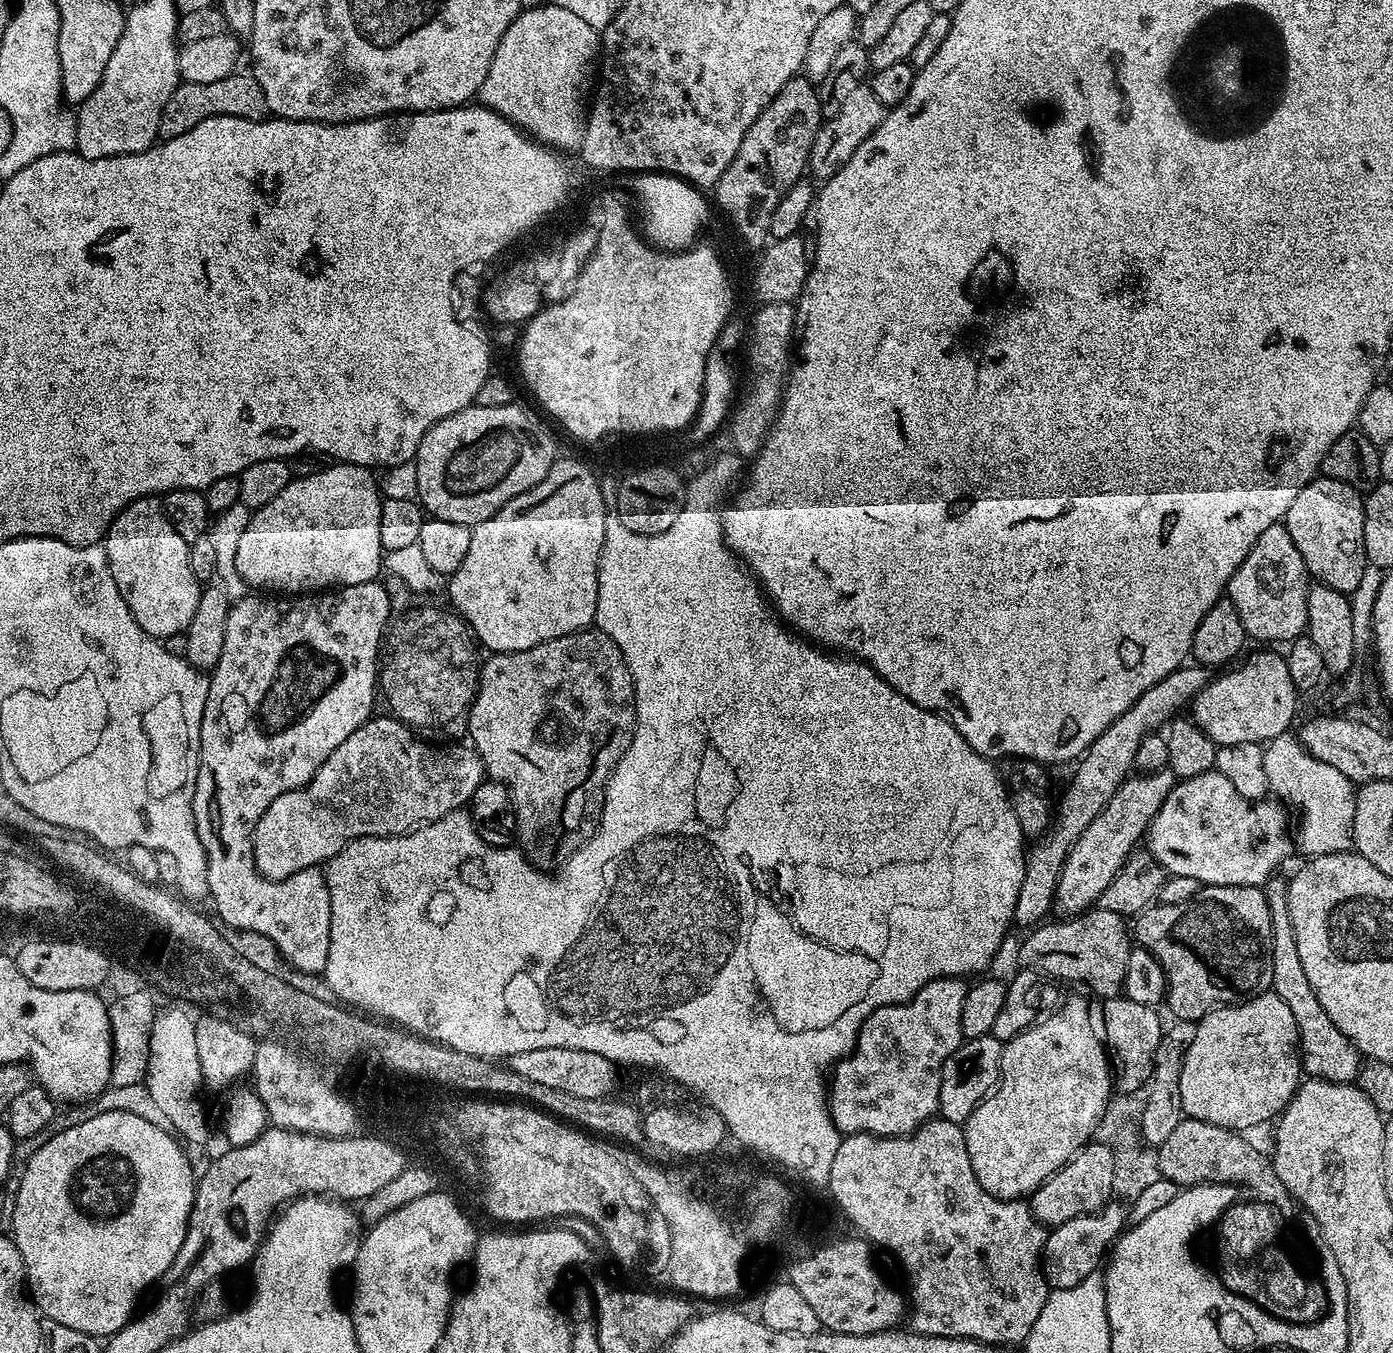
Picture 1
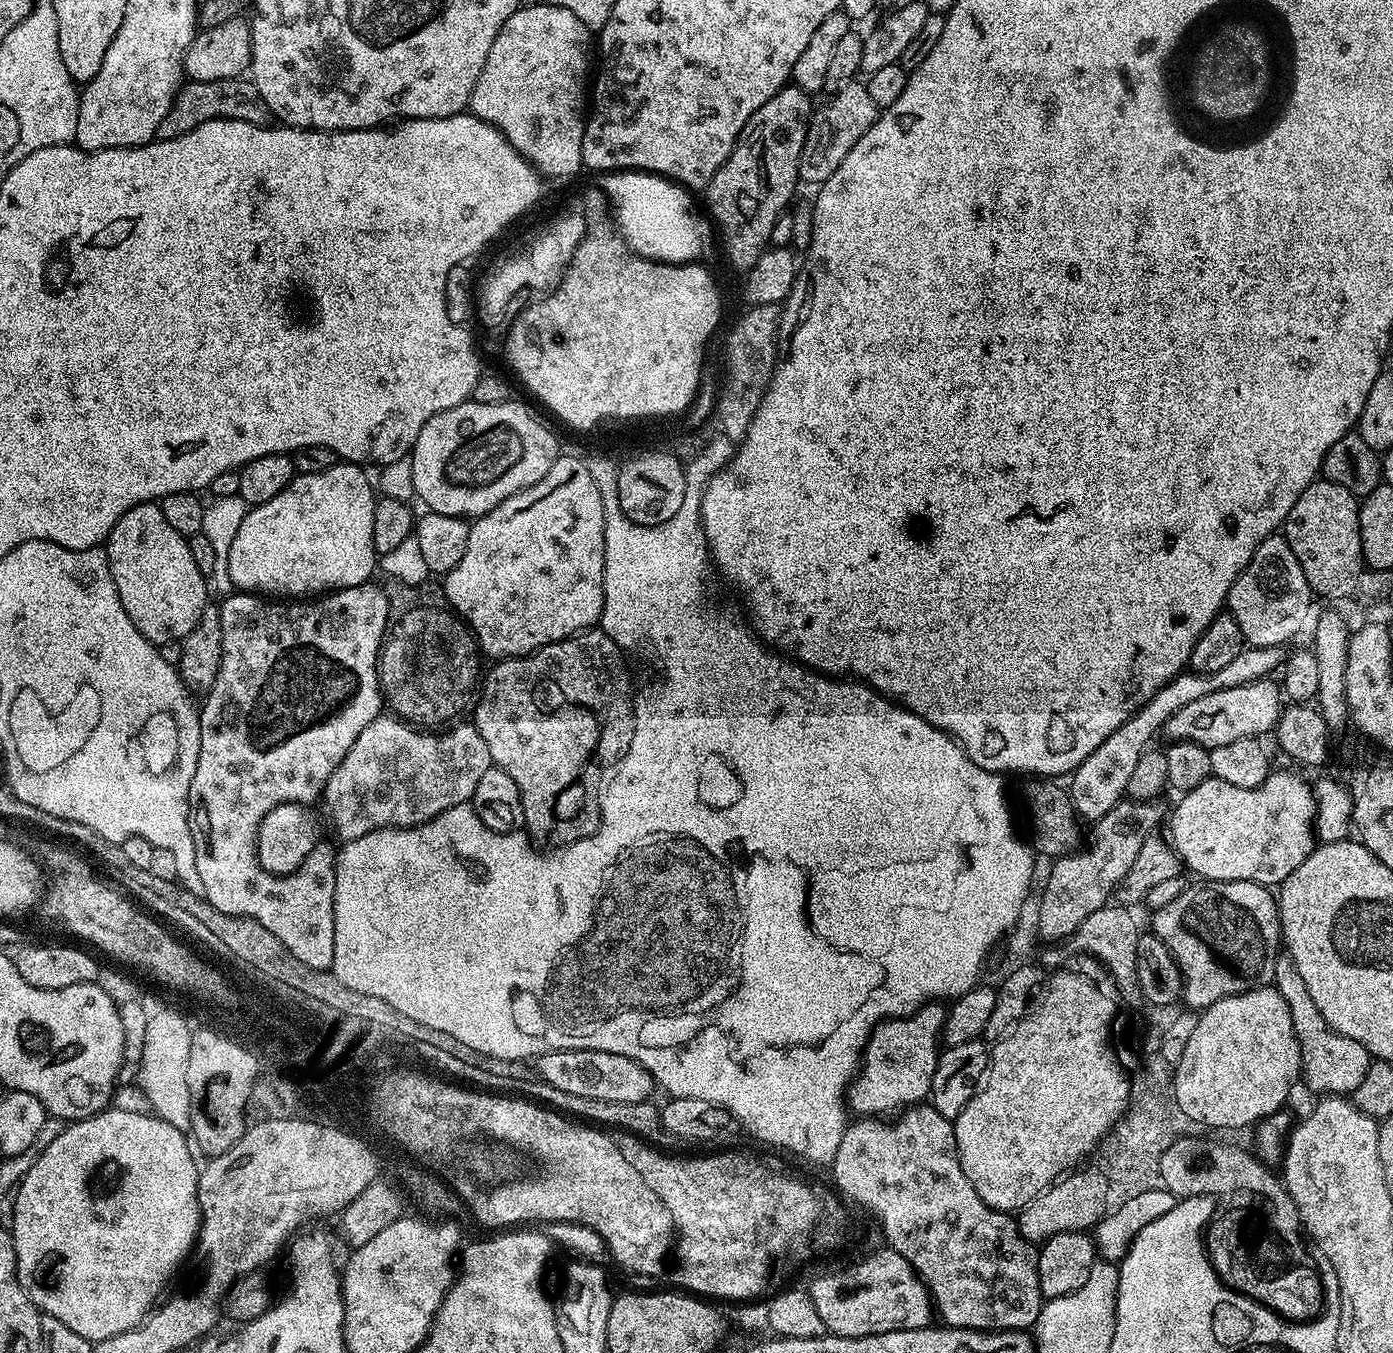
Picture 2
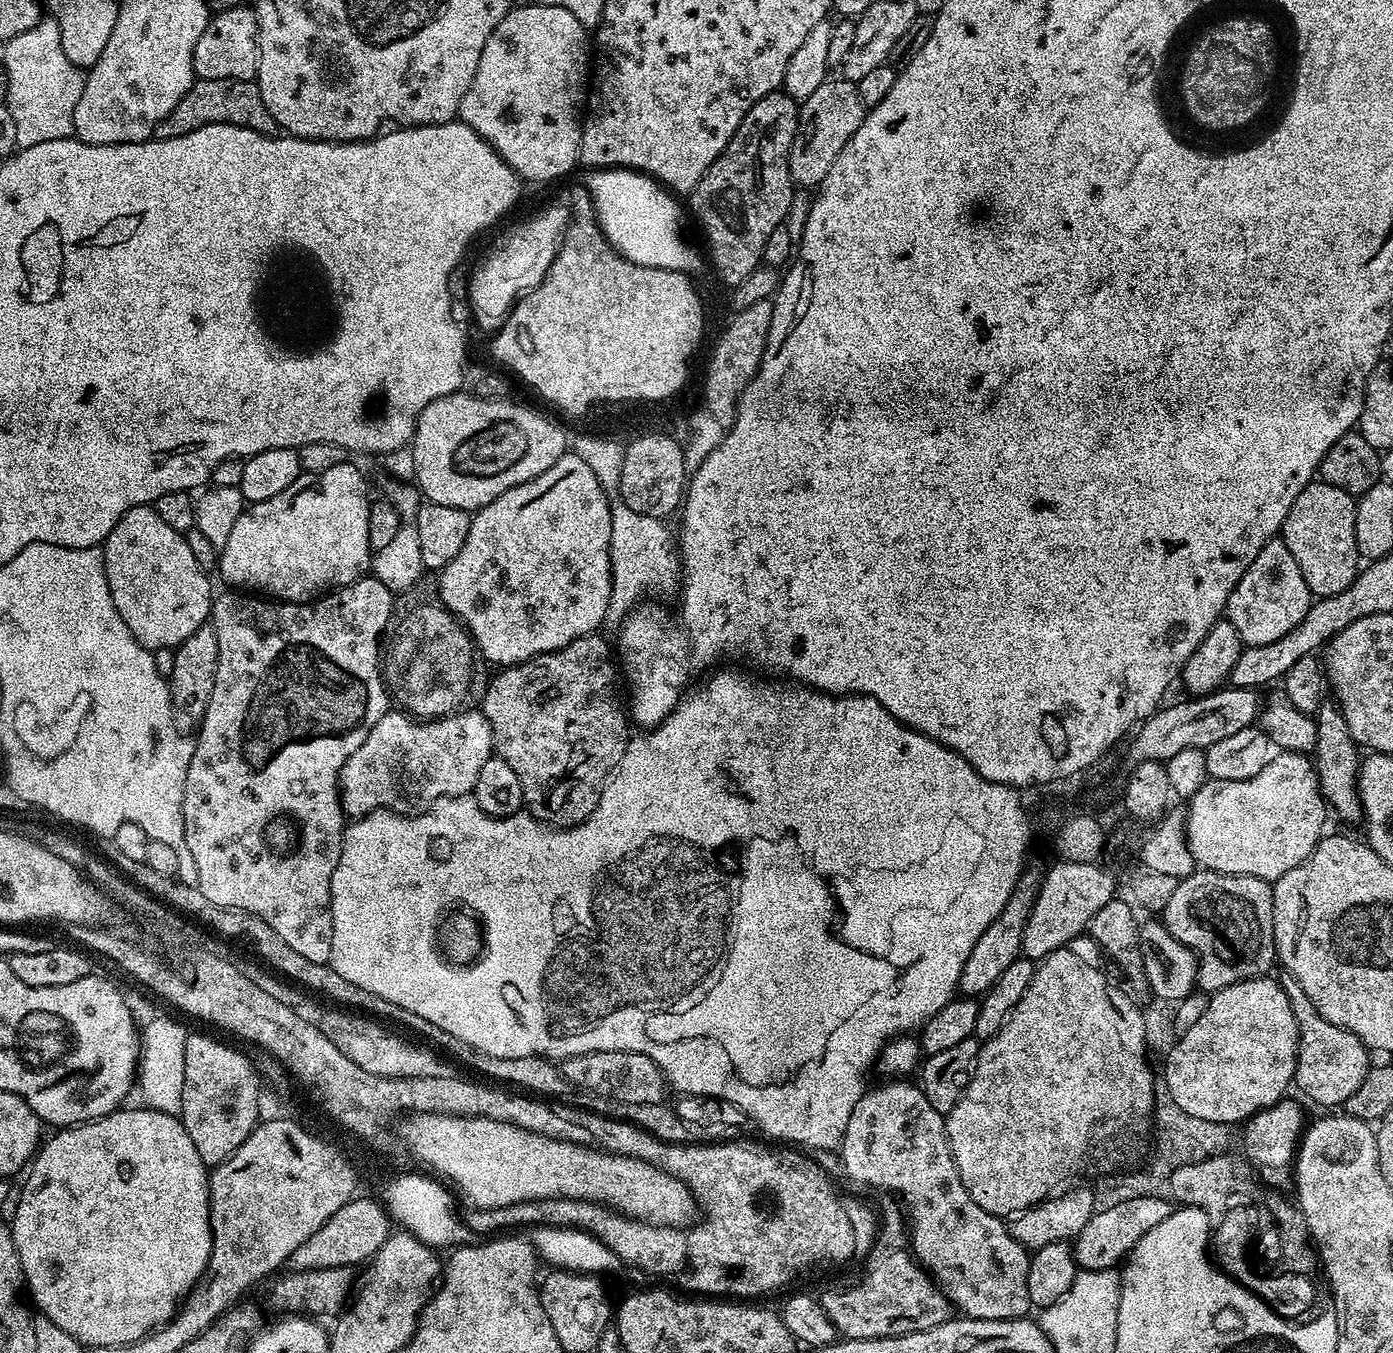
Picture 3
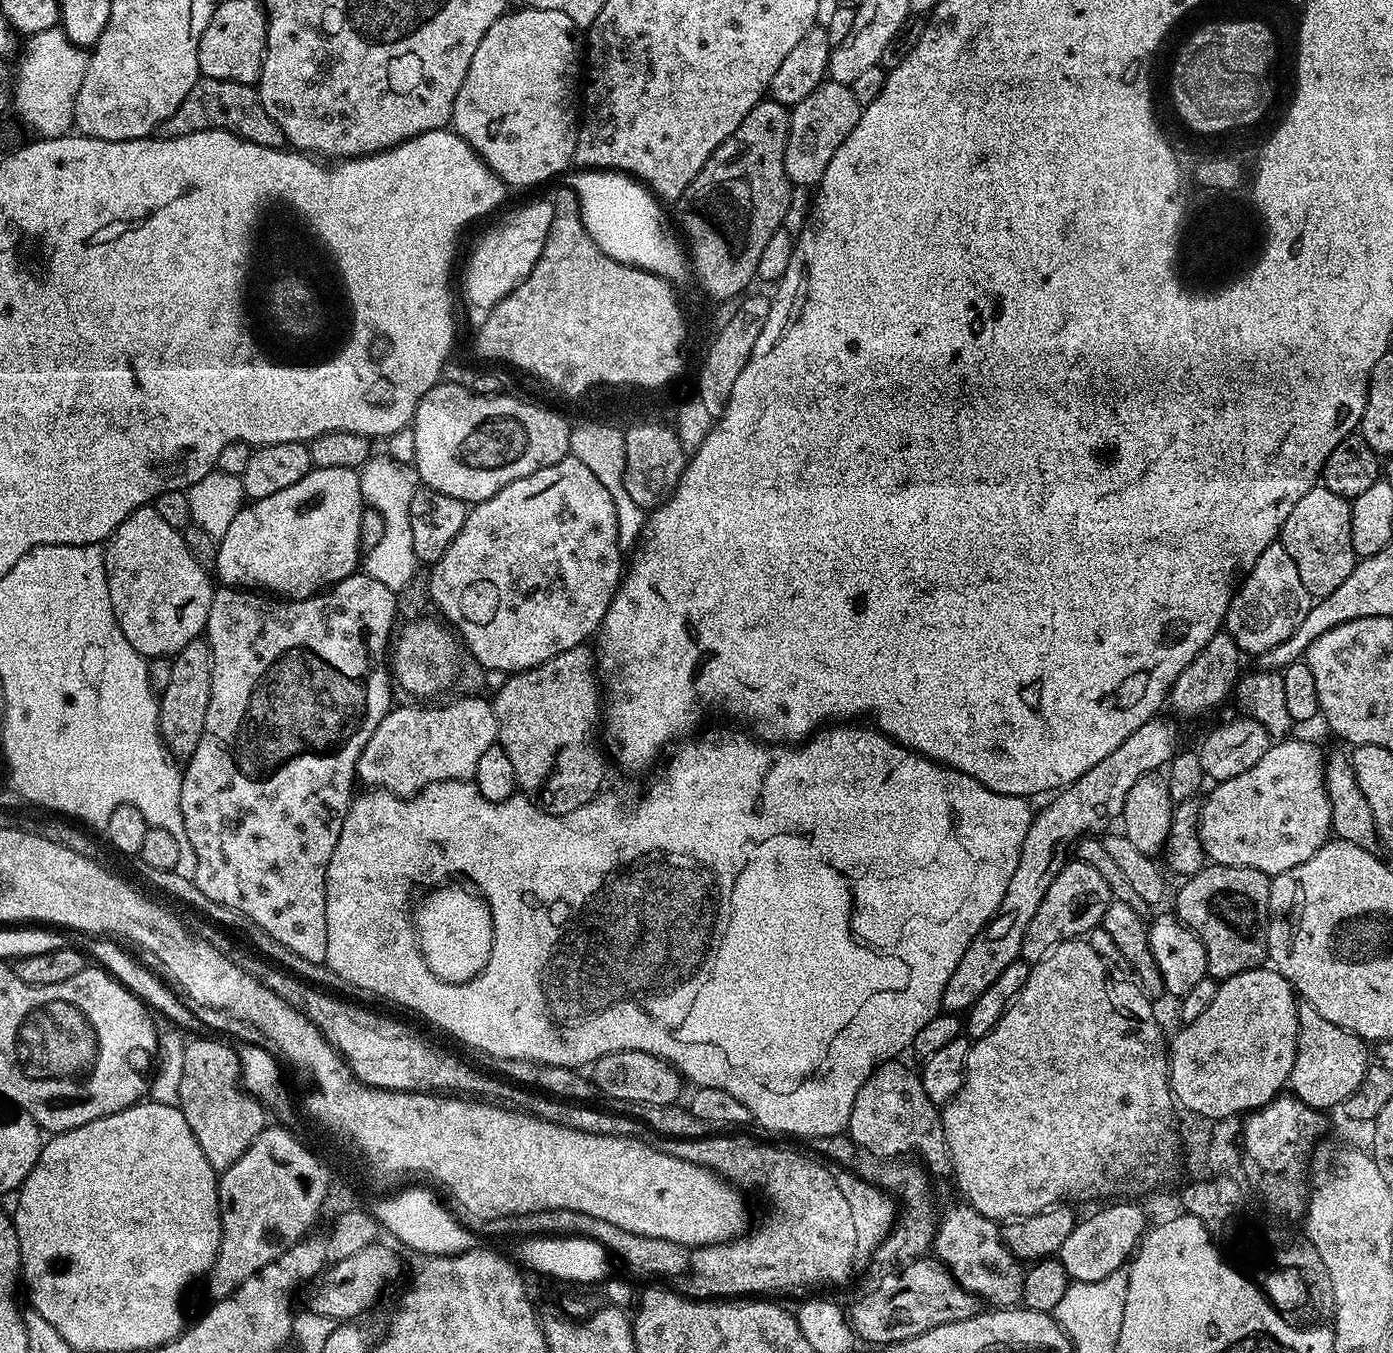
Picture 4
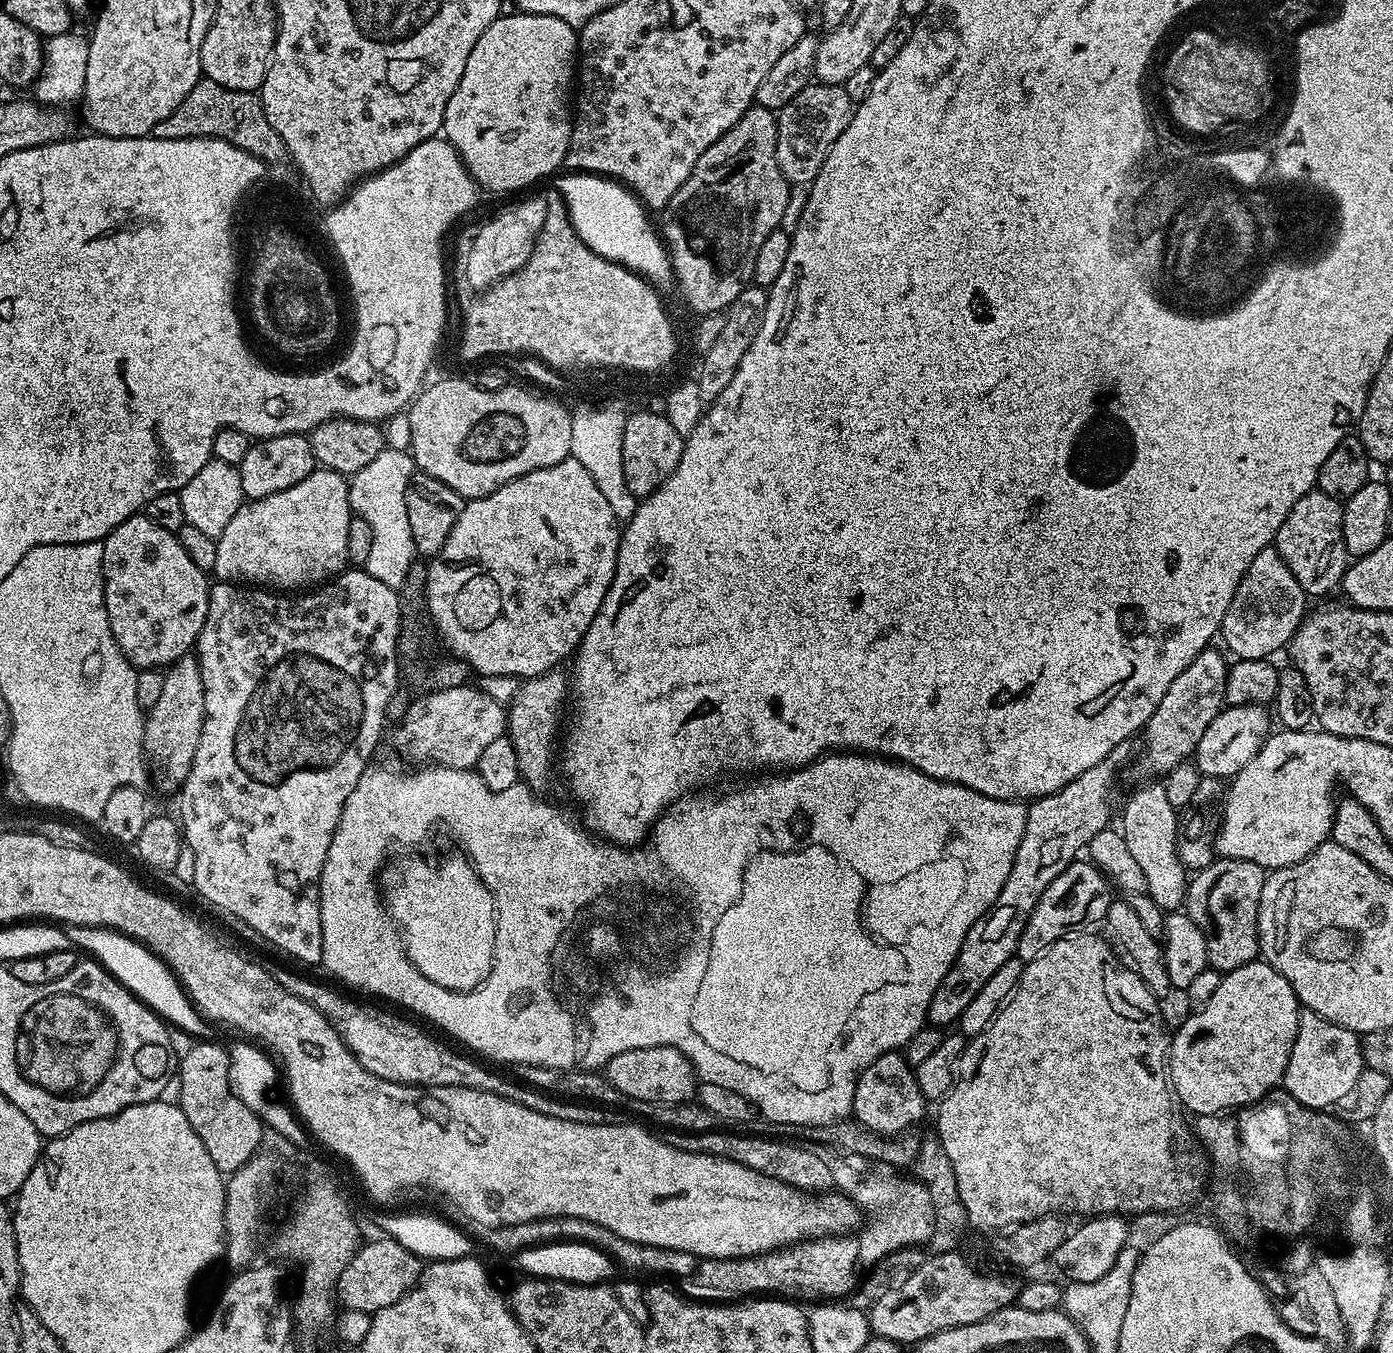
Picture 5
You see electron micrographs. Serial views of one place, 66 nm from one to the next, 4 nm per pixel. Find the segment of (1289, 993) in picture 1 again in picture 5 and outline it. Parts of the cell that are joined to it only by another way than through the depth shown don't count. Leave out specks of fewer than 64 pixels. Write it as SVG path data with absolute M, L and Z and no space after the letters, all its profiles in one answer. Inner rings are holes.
M1304 1010L1290 1050L1290 1062L1286 1062L1282 1088L1302 1106L1328 1110L1353 1088L1364 1067L1364 1049L1357 1033L1322 1018L1316 1012Z

